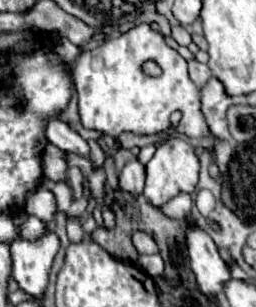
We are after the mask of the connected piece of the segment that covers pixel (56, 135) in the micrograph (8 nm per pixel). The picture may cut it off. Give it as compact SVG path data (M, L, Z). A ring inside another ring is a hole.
M51 117L47 121L45 139L47 139L47 143L51 143L51 145L63 149L63 151L73 151L73 153L83 155L83 157L89 155L87 141L81 135L77 135L75 131L71 131L71 127L57 117Z

